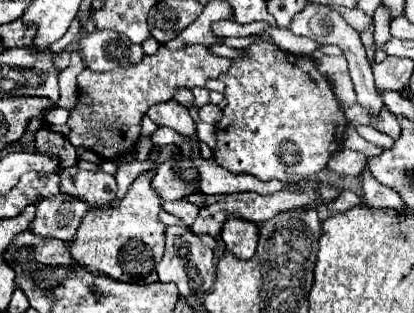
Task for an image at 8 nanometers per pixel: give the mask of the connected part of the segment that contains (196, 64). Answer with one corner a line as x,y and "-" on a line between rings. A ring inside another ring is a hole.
160,46
156,54
144,54
138,64
128,68
114,68
110,72
92,72
84,68
78,76
78,100
66,122
70,132
64,136
72,146
84,146
104,160
128,154
136,148
142,118
148,114
150,106
174,100
178,88
204,88
208,80
222,76
230,64
232,60
220,58
202,46
186,46
178,50

